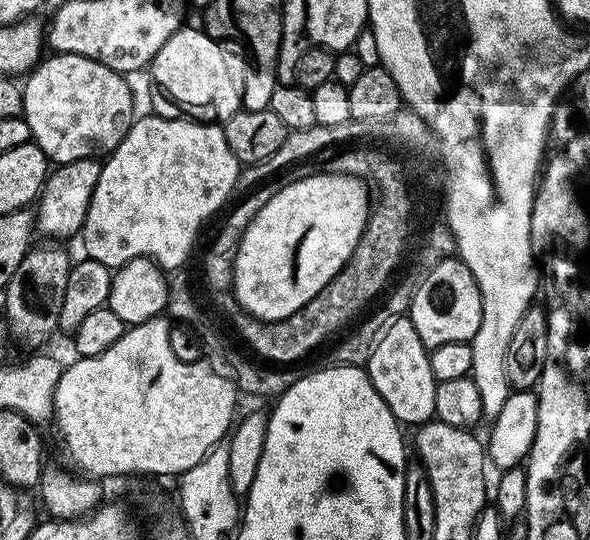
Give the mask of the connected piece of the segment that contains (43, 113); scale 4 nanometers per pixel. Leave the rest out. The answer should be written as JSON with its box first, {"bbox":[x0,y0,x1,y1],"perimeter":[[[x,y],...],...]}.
{"bbox":[21,52,135,164],"perimeter":[[[56,52],[48,56],[28,71],[21,91],[23,117],[31,124],[32,142],[43,148],[53,164],[112,154],[135,121],[128,81],[87,56]]]}

